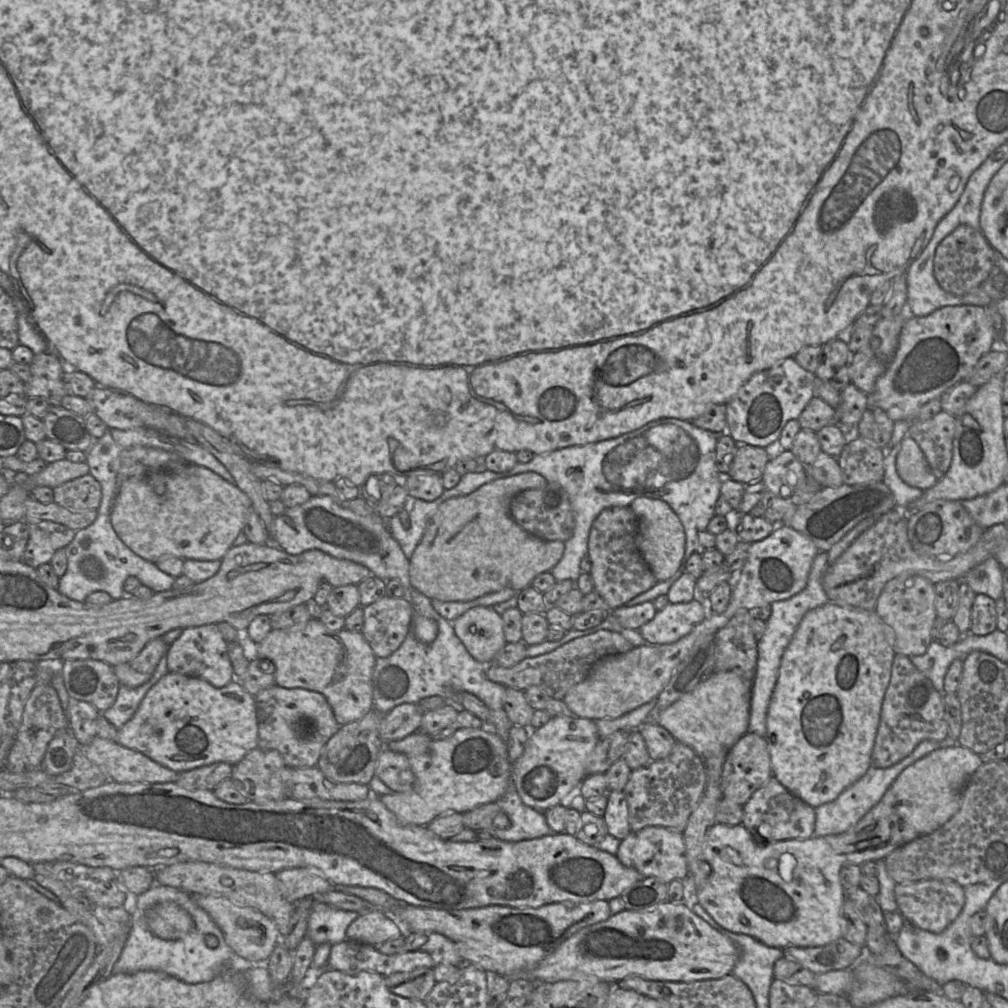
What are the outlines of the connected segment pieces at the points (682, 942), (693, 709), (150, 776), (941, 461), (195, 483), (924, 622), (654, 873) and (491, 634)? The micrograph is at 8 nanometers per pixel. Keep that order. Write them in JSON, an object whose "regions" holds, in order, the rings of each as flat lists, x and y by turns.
{"regions":[[[664,901,646,911,624,909,605,921,580,929,526,976,535,983,599,979,617,984,629,976,693,982,731,974,739,954,738,945,696,915,689,904]],[[740,670,716,671,668,708,654,712,650,720,669,731,676,741,689,746,705,764,712,757,726,758,733,746,748,732,754,678,753,673]],[[100,736,94,737,87,745,79,749,105,771,109,781,119,783,175,782,179,775,176,771,161,765,138,750]],[[941,411,931,419,913,421,907,433,922,450,938,480,944,477,951,465,955,425,955,417]],[[179,461,163,471,148,477,131,477,125,480,114,499,110,520,121,539,135,554,156,563,161,557,201,561,221,560,238,534,243,531,252,502,233,482,228,482,203,466]],[[901,574,883,588,874,611,894,631,895,654,920,656,932,642,931,630,938,617,935,609,935,584,916,574]],[[648,826,639,831,631,831,621,841,616,856,622,865,634,868,642,877,656,877,667,884,688,875,683,833,669,828]],[[492,607,469,609,451,623,469,654,481,663,490,664,507,643,501,615]]]}

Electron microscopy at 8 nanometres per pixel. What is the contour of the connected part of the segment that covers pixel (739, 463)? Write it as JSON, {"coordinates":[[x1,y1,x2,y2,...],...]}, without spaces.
{"coordinates":[[739,444,728,476,742,484,761,480,770,455,764,447]]}

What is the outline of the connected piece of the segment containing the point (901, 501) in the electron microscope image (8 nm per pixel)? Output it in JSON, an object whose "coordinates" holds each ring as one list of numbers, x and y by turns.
{"coordinates":[[900,445,892,448,889,454,884,456,883,482,891,490,897,508,905,510,911,503,920,498,923,490,907,485,896,471,896,456,899,453]]}

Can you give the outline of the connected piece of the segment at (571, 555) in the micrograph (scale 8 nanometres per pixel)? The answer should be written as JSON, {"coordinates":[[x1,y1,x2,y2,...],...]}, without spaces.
{"coordinates":[[676,418,655,420,637,430,628,432,616,438,586,445,574,445,550,453,534,455,530,462,517,463,507,472,495,473,486,470,483,473,472,472,463,475,455,487,445,489,441,496,433,501,410,499,410,527,407,529,403,527,400,518,397,515,385,520,387,521,387,527,391,535,398,542,405,556,410,559,426,530,429,518,442,502,448,498,466,496,477,490,483,484,497,479,511,477,526,472,536,472,543,476,548,482,557,483,565,490,573,511,575,522,573,535,568,541,564,542,565,549,563,556,558,564,550,571,556,582,563,580,577,581,581,574,580,562,588,555,588,540,591,526,598,515,604,509,609,507,629,506,633,500,639,497,665,501,676,513,683,525,686,535,686,547,681,565,676,572,676,574,681,572,678,576,679,579,684,573,687,573,686,563,696,550,699,535,706,531,710,520,715,516,715,504,720,497,721,484,724,478,720,475,716,467,716,445,718,437,718,434,699,428,691,421,684,421]]}

